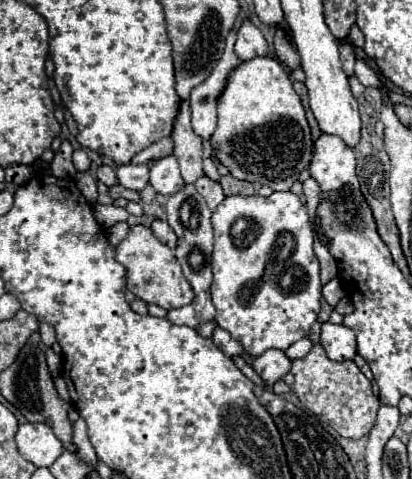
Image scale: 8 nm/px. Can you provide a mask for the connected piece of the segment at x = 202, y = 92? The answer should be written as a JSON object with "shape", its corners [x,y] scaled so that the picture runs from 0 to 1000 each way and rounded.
{"shape":[[[558,65],[549,77],[549,102],[534,127],[524,132],[519,148],[510,161],[485,173],[481,182],[466,186],[461,198],[461,228],[466,228],[466,269],[476,282],[490,290],[510,290],[515,278],[524,273],[524,248],[529,248],[529,203],[544,194],[549,173],[558,152],[587,132],[578,115],[568,111],[568,86],[573,86],[573,65]]]}

